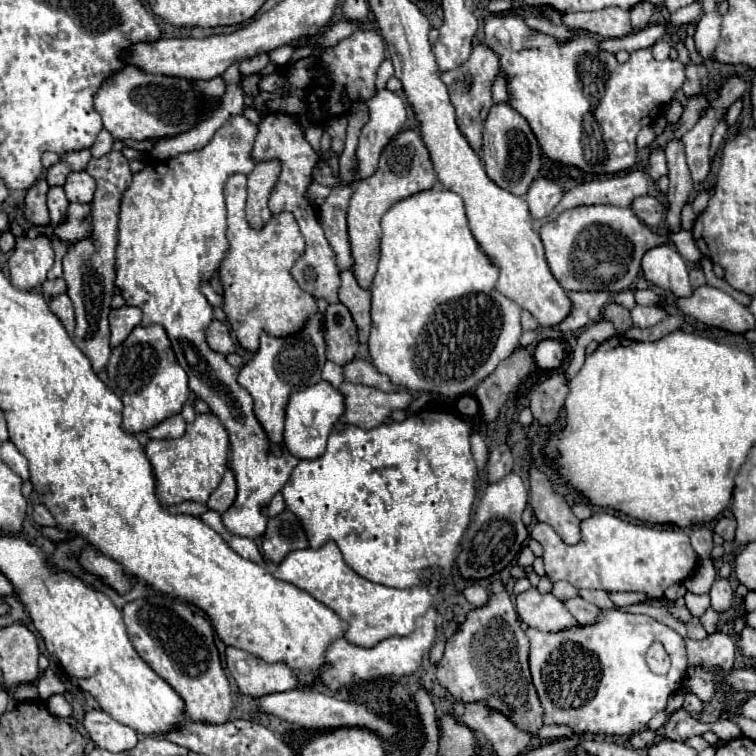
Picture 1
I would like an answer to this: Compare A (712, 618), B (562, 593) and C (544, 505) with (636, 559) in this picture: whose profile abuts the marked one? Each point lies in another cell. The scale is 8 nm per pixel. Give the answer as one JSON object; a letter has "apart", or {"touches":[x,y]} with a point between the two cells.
{"A":"apart","B":{"touches":[568,583]},"C":{"touches":[559,535]}}

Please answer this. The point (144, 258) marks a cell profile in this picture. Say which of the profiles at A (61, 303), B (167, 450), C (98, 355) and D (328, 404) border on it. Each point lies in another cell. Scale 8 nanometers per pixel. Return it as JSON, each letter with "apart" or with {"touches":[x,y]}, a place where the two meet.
{"A":"apart","B":{"touches":[228,435]},"C":{"touches":[117,229]},"D":{"touches":[291,453]}}

